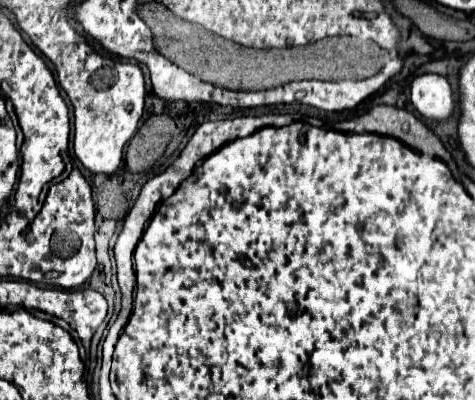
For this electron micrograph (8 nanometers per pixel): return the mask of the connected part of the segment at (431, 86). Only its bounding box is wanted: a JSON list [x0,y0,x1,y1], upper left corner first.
[412,74,454,122]

